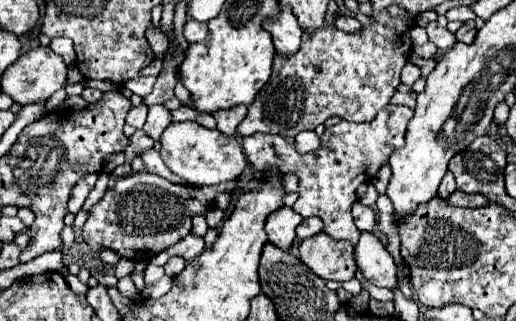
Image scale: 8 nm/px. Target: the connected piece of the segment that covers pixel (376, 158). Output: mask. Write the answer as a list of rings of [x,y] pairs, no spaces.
[[[386,105],[382,111],[378,111],[378,115],[370,123],[340,121],[338,125],[324,131],[320,149],[316,149],[314,153],[304,153],[304,155],[296,151],[292,137],[278,137],[278,135],[266,135],[266,133],[254,133],[250,137],[244,137],[242,147],[244,147],[248,161],[252,163],[254,171],[258,171],[258,173],[266,171],[270,165],[276,165],[282,173],[290,173],[290,171],[296,173],[300,179],[300,197],[294,205],[294,211],[302,217],[314,217],[314,215],[320,217],[324,221],[323,231],[330,237],[336,240],[350,241],[352,245],[356,245],[360,239],[360,233],[358,233],[358,229],[354,229],[354,221],[352,221],[352,205],[356,201],[356,189],[358,189],[358,185],[366,183],[370,177],[376,175],[376,171],[388,161],[388,157],[394,149],[402,147],[406,125],[412,119],[412,115],[414,115],[414,109],[410,109],[410,107]]]

